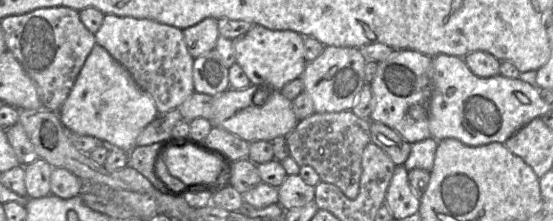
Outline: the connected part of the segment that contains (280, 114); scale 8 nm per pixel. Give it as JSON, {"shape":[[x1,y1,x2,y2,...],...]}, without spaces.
{"shape":[[250,85,245,89,231,89,213,96,212,115,209,121,212,127,223,128,235,136,249,143,255,141,272,141,274,138,288,135,297,126,297,119,292,108,292,101,284,97,280,91,269,91,273,93,273,99,263,99,262,93,268,89,266,86]]}

